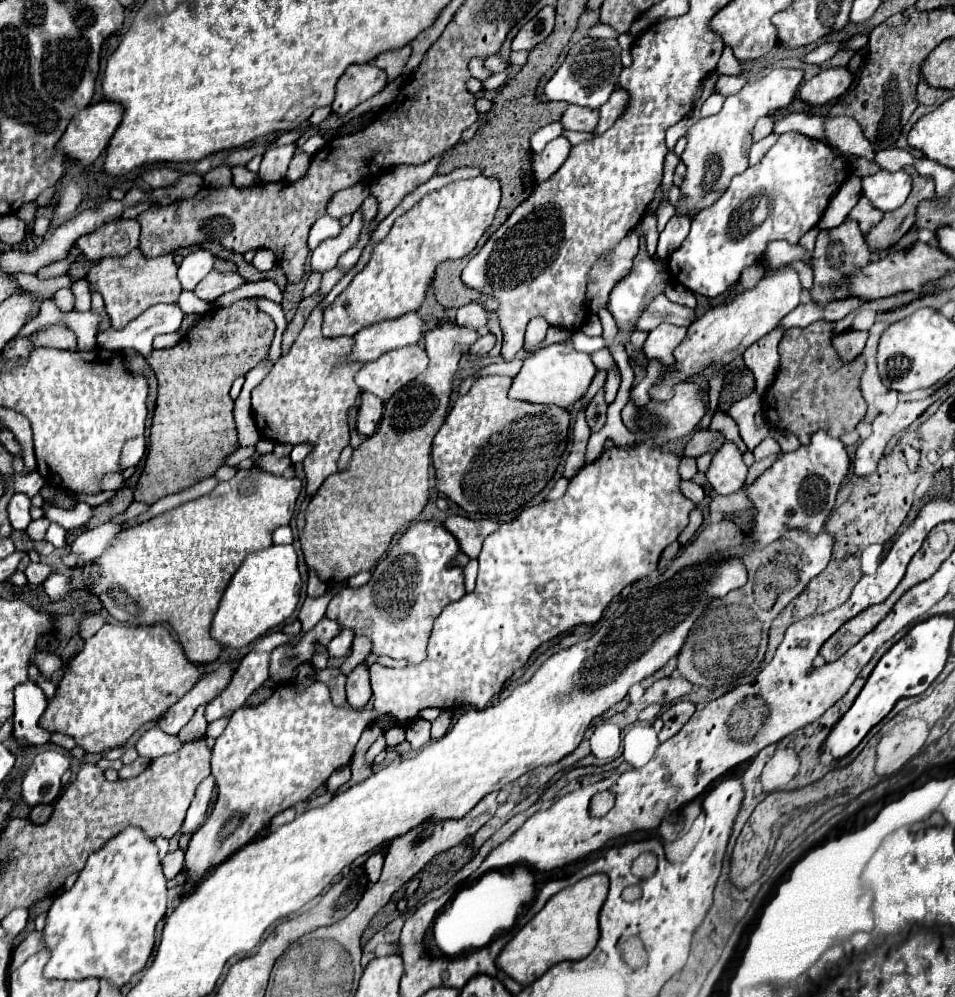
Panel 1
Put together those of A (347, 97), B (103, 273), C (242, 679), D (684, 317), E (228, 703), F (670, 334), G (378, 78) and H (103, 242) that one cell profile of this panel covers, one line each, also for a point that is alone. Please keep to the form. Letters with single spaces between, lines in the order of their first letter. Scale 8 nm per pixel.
A G
B
C E
D
F
H

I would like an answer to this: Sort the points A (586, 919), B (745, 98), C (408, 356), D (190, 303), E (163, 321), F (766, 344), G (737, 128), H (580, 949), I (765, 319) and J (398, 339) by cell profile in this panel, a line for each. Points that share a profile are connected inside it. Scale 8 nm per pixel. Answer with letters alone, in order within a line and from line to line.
A H
B G
C
D
E
F
I
J

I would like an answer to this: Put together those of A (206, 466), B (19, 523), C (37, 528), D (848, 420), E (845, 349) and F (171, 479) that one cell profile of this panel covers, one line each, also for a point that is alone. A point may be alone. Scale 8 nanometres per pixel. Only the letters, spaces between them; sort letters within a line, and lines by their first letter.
A F
B
C
D
E

